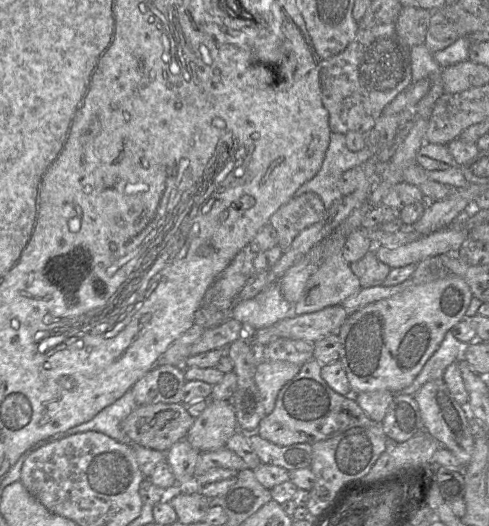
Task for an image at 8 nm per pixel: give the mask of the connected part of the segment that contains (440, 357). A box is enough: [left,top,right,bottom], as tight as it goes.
[392,329,463,395]

